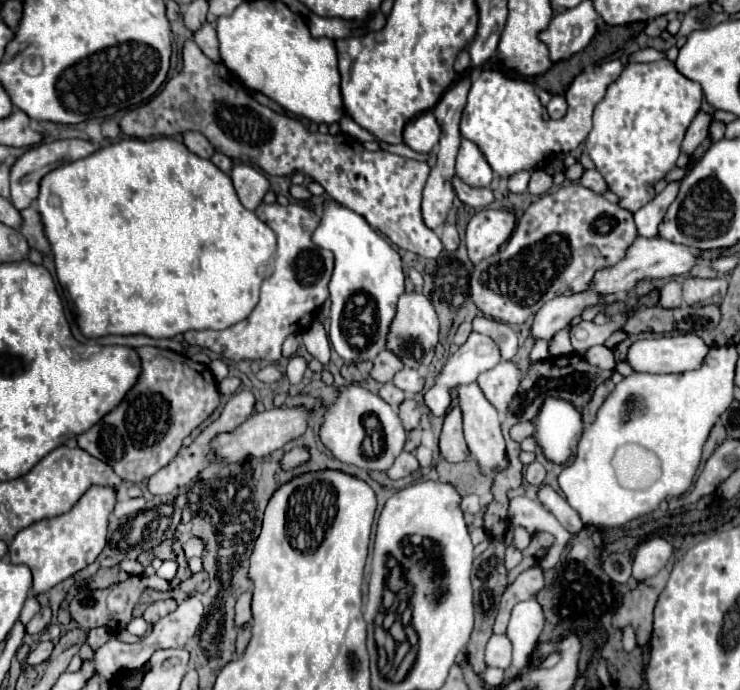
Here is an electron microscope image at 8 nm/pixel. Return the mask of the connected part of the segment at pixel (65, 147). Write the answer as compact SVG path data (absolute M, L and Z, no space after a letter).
M55 140L55 142L43 142L39 146L33 146L31 150L27 150L23 156L19 156L15 160L15 164L11 166L11 202L17 210L27 208L39 194L39 180L53 168L69 164L73 160L85 158L87 154L95 152L97 144L87 142L87 140Z

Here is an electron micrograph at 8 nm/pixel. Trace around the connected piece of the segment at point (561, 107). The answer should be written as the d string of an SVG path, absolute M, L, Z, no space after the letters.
M553 96L551 102L547 104L547 112L549 112L549 116L551 116L553 120L563 118L565 112L567 112L567 102L565 102L565 98L563 98L563 96Z

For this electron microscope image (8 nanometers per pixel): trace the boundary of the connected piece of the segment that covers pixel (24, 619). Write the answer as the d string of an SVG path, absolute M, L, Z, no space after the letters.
M29 597L21 611L19 621L26 626L32 617L41 610L41 606L36 597Z

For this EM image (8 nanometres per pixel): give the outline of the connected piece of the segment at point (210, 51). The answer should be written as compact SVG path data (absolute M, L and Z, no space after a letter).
M205 24L201 26L195 34L193 34L193 40L197 42L197 46L203 50L203 54L207 54L207 58L211 58L213 62L219 62L219 48L217 48L217 34L215 34L215 28L213 24Z

